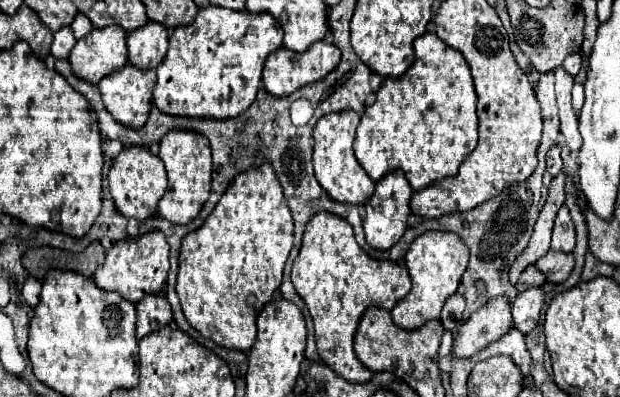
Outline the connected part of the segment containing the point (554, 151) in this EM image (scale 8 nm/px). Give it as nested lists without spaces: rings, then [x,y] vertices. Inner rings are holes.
[[[553,146],[547,154],[547,172],[551,176],[557,176],[559,172],[563,172],[563,158],[561,158],[561,148]]]

